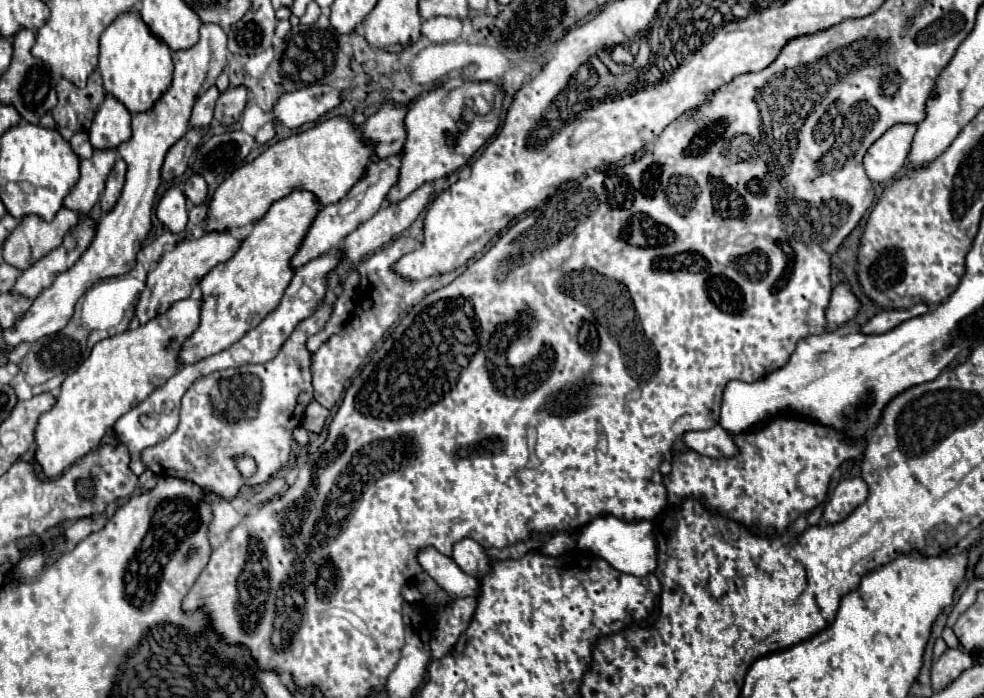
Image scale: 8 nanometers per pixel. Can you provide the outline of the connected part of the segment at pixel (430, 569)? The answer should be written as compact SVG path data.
M434 547L420 549L416 553L418 565L444 589L452 599L474 597L478 593L478 579L464 573L450 557L442 555Z

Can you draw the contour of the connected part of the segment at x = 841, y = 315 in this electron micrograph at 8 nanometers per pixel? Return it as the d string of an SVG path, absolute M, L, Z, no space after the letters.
M838 285L832 291L832 299L830 299L830 307L826 311L828 317L828 331L834 331L838 325L850 321L852 317L856 317L858 313L858 299L854 297L854 293L850 291L848 285Z

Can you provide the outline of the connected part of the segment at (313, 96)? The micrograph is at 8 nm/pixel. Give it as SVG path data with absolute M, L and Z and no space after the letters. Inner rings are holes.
M312 85L300 91L284 93L272 109L274 123L286 129L298 129L332 111L336 105L340 105L340 101L342 91L324 85Z

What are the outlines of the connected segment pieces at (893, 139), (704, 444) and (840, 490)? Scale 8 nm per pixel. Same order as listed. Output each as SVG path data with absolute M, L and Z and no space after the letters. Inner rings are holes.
M898 123L872 143L864 155L864 169L874 183L888 183L902 171L914 133L916 125Z
M720 425L706 431L686 433L684 443L706 457L734 457L740 453L734 439Z
M862 477L840 481L824 507L824 519L828 523L838 523L846 519L858 505L866 501L866 497L868 497L868 485L864 483Z

